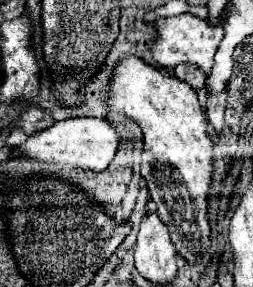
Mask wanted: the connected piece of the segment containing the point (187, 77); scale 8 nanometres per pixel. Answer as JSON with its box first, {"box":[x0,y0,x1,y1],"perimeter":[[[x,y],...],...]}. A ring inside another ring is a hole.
{"box":[174,63,206,91],"perimeter":[[[180,63],[178,67],[174,67],[174,75],[182,77],[182,81],[186,81],[188,85],[192,85],[194,91],[198,91],[198,89],[204,87],[206,73],[196,63]]]}

